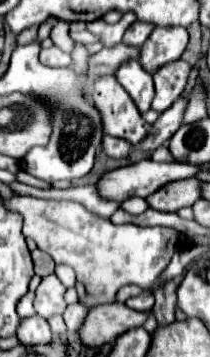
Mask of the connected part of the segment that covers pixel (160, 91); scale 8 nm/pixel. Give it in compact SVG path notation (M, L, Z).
M177 59L175 63L165 63L163 67L159 67L159 71L153 73L155 99L153 99L151 109L161 113L167 107L171 107L173 101L179 99L181 93L185 91L191 69L193 67L183 59Z

